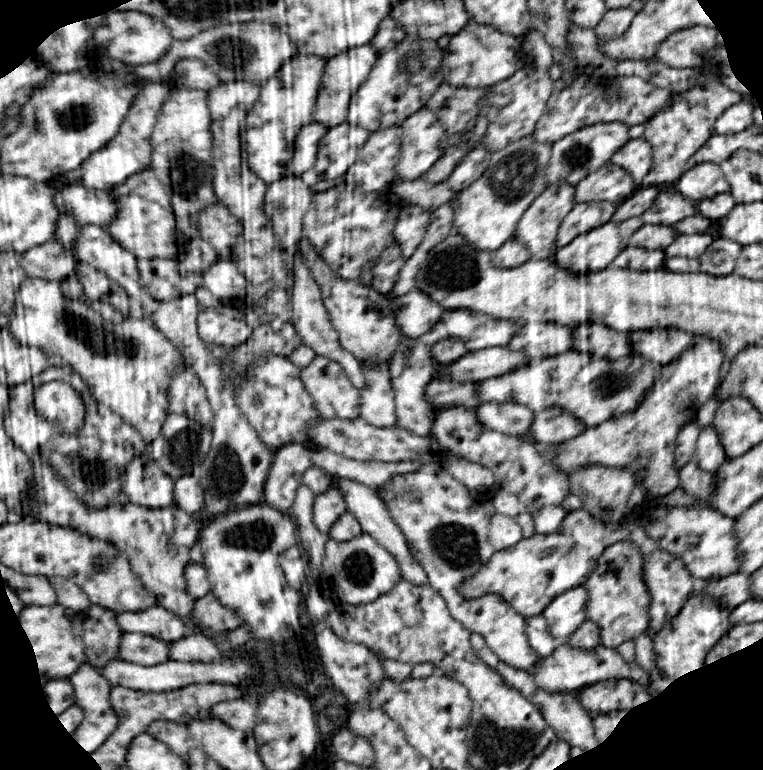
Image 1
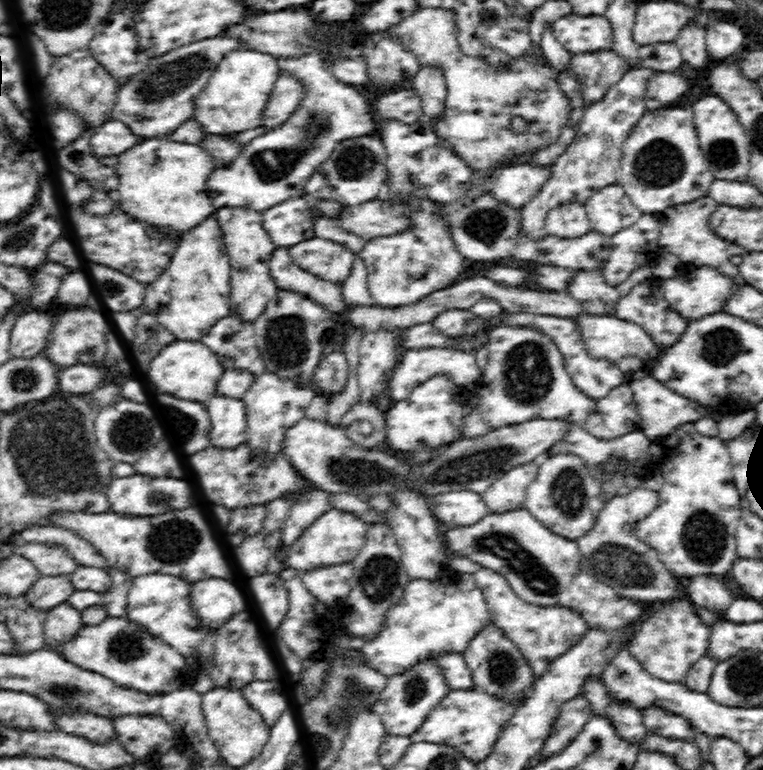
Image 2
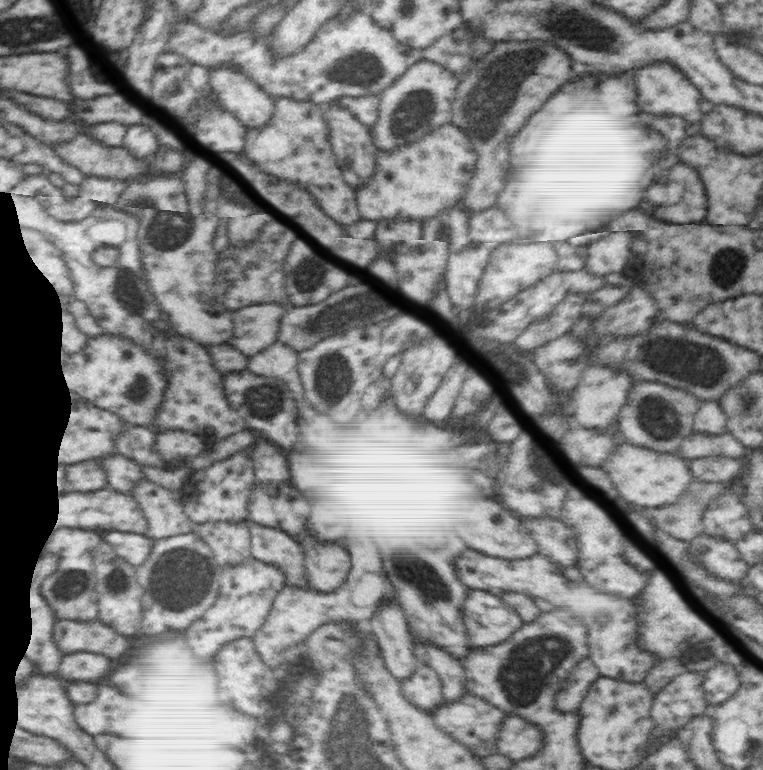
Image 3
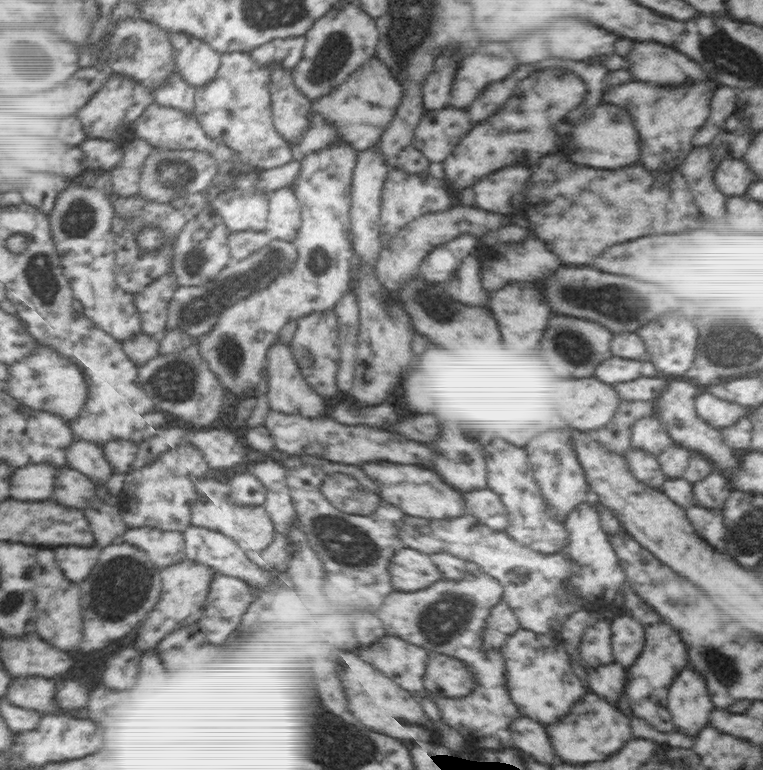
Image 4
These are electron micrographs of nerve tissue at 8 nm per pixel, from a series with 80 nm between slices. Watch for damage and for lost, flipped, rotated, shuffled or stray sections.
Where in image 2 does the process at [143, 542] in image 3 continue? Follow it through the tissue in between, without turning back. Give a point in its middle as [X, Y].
[744, 194]

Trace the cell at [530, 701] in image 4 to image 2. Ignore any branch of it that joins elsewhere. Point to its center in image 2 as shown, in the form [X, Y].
[232, 102]

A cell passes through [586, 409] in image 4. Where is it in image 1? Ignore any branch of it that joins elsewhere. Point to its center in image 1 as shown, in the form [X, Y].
[590, 251]

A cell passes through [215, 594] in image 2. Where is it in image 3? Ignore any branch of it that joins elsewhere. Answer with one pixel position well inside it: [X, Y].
[677, 196]

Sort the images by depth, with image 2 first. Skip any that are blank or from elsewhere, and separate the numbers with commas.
2, 3, 4, 1

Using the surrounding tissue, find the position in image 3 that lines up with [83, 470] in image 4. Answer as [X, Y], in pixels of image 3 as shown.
[143, 462]

